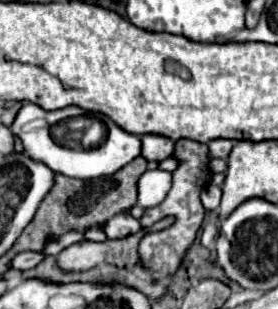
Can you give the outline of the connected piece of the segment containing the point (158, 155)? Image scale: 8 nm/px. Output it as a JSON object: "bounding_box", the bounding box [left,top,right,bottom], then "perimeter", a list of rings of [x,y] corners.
{"bounding_box":[141,135,175,161],"perimeter":[[[141,135],[143,151],[141,155],[147,161],[163,161],[175,153],[175,141],[163,135]]]}

